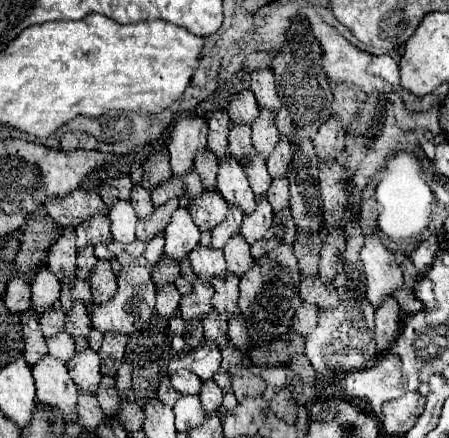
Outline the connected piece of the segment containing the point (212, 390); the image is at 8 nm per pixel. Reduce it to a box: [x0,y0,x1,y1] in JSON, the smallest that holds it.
[199,380,223,412]

